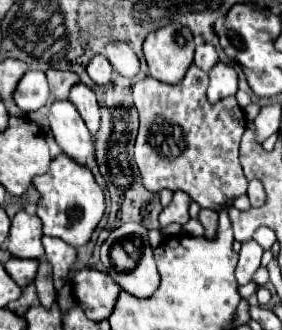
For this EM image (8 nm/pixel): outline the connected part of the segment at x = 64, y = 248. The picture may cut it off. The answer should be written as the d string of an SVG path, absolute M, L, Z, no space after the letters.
M43 236L43 248L45 248L45 258L53 266L53 284L57 290L61 290L71 274L71 264L77 258L77 250L63 240L53 240L49 236Z

